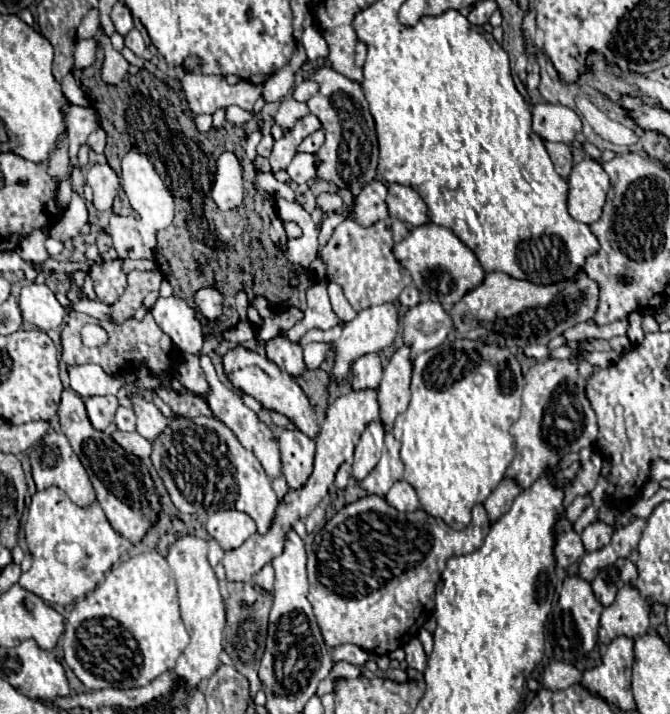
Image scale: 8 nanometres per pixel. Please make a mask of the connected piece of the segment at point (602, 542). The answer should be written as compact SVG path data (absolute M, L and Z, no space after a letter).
M593 522L583 530L581 540L583 540L583 546L585 546L587 552L595 552L595 550L607 546L611 536L613 536L613 528L611 526L607 526L603 522Z

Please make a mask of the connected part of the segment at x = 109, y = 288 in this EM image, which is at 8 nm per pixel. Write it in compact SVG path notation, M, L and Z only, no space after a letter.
M121 258L109 260L107 266L103 266L103 262L95 262L89 268L89 276L93 280L93 286L95 286L99 300L109 304L109 306L125 292L127 274L123 272L123 260Z

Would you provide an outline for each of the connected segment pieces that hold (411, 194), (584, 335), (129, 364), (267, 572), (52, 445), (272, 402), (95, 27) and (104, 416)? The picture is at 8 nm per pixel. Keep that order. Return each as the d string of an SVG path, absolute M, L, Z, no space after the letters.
M389 184L387 188L389 192L387 192L385 202L389 208L389 216L401 222L407 222L409 226L421 226L429 222L427 206L413 188L401 186L401 184Z
M583 322L583 324L575 324L571 326L569 330L563 332L563 338L565 340L589 340L589 338L613 338L617 334L625 334L627 330L627 324L625 322L615 322L615 324L609 324L609 326L595 326L595 324L589 324L589 322Z
M75 310L69 312L69 318L61 330L61 360L67 366L81 366L81 364L97 364L101 366L107 374L121 374L125 370L137 368L137 366L147 366L149 372L153 372L153 376L167 376L171 372L171 364L173 364L173 346L171 340L161 332L161 328L157 326L157 322L153 320L153 316L147 312L145 318L141 322L137 322L135 318L125 320L123 324L111 324L109 320L97 322L101 328L107 330L109 340L107 344L99 346L99 348L87 348L81 342L81 328L87 322L97 322L87 314L79 314Z
M271 564L263 566L263 570L257 574L257 586L271 592L271 588L273 588L273 566Z
M49 430L41 442L35 446L35 452L37 456L33 454L33 448L29 452L31 456L31 468L33 468L33 480L37 484L37 490L45 490L45 488L51 488L51 486L57 486L61 488L77 506L89 506L95 502L95 490L89 482L89 476L81 464L81 460L77 458L77 454L71 450L71 444L69 440L61 434L61 432L55 432L55 430Z
M237 346L233 350L229 350L223 356L223 370L229 378L229 382L241 390L243 394L253 396L263 408L267 410L275 410L283 416L287 416L301 432L305 432L307 436L315 438L319 432L319 424L317 424L317 416L305 396L305 392L301 392L301 386L283 370L279 370L271 360L267 360L263 354L247 350L243 346Z
M91 10L77 28L77 40L93 38L97 32L99 32L99 16L97 16L97 10Z
M91 396L91 398L85 398L85 406L93 428L107 430L107 426L113 422L113 416L119 404L115 396Z

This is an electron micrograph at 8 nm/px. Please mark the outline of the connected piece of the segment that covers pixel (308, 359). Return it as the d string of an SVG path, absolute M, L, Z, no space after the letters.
M311 342L311 344L307 344L305 346L305 366L307 368L319 368L321 362L325 360L325 354L327 354L329 348L331 348L331 344L327 344L327 342L321 342L321 344Z

